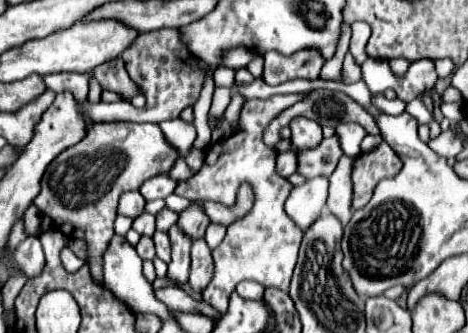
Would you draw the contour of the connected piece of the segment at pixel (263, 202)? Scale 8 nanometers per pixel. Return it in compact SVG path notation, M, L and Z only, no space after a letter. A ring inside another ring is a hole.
M275 95L271 99L249 99L241 109L241 131L207 147L205 163L199 173L189 181L180 182L175 189L177 195L189 201L215 201L225 207L237 203L237 191L241 183L249 183L255 193L253 209L233 221L227 227L227 235L217 249L213 249L215 277L203 289L203 299L211 303L217 311L225 313L229 307L229 295L235 285L245 279L255 279L261 285L271 285L277 289L289 289L291 273L297 263L297 253L301 245L301 229L285 213L285 201L293 191L293 185L277 173L277 151L261 141L265 127L287 107L297 103L303 95Z

